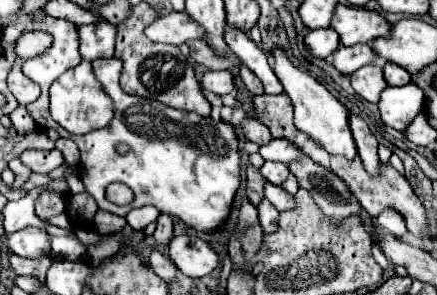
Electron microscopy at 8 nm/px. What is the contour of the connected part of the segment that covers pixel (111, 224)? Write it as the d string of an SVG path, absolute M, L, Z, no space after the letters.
M97 211L95 213L95 229L99 233L111 233L111 231L121 231L125 225L127 225L127 219L125 217L117 217L117 215L111 215L111 213L105 213L105 211Z

